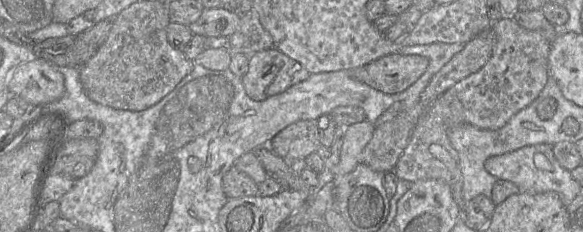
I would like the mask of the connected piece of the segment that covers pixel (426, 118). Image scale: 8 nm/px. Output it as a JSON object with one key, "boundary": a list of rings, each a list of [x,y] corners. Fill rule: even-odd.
{"boundary":[[[512,16],[493,22],[497,43],[488,62],[477,72],[460,80],[439,96],[416,123],[409,143],[398,159],[394,172],[400,180],[444,181],[464,216],[468,201],[463,196],[463,177],[457,151],[448,138],[449,130],[470,124],[480,129],[504,127],[516,113],[530,105],[544,89],[549,78],[550,40],[517,24]]]}

